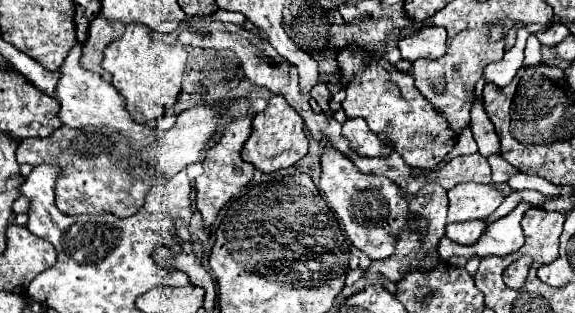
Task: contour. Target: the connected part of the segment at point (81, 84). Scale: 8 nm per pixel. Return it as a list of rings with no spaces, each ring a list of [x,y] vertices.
[[[75,44],[69,52],[69,56],[65,58],[63,66],[59,68],[61,72],[61,78],[57,82],[57,90],[55,90],[55,96],[61,104],[61,110],[59,110],[59,120],[67,126],[73,126],[73,128],[85,128],[85,126],[111,126],[113,130],[125,134],[129,140],[133,140],[131,144],[135,148],[141,148],[145,144],[153,144],[153,142],[159,142],[159,136],[157,136],[157,130],[149,124],[137,124],[131,120],[129,112],[125,110],[125,100],[123,96],[119,96],[119,92],[115,92],[115,86],[111,82],[105,82],[103,78],[97,76],[97,72],[87,72],[85,68],[81,68],[79,64],[79,58],[81,58],[81,44]]]

